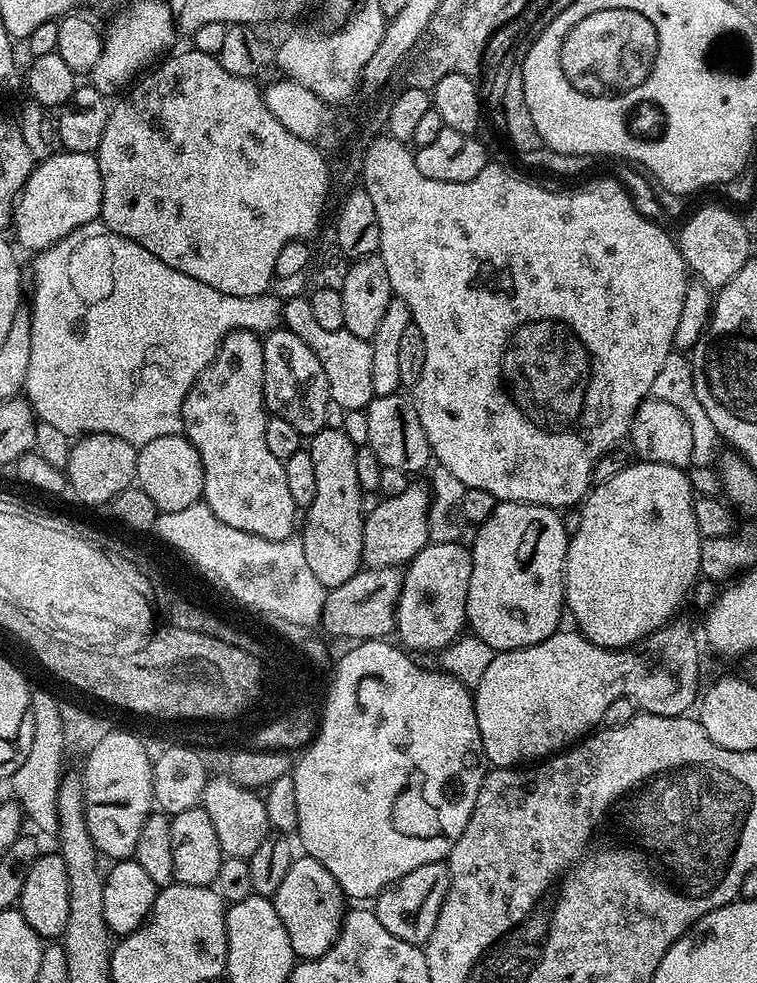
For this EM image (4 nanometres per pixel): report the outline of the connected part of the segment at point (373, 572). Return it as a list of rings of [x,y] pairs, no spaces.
[[[367,568],[359,570],[350,579],[337,588],[331,589],[324,597],[324,608],[318,617],[319,627],[324,627],[332,636],[345,636],[348,642],[382,640],[393,635],[396,626],[396,603],[400,597],[400,587],[404,581],[401,569]]]

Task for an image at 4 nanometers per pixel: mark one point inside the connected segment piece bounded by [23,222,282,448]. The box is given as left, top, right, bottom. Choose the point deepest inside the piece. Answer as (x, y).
(117, 340)

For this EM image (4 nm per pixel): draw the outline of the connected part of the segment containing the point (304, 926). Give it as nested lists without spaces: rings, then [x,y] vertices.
[[[304,854],[293,859],[290,870],[286,870],[286,878],[278,886],[274,903],[278,918],[284,923],[284,928],[288,932],[288,937],[292,943],[292,951],[300,958],[315,958],[324,955],[332,947],[338,933],[342,928],[342,917],[345,915],[346,897],[340,890],[340,884],[330,873],[323,868],[313,856]]]

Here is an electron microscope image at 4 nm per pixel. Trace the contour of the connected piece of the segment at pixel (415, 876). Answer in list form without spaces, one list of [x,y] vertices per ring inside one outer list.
[[[443,863],[423,864],[410,870],[375,897],[374,911],[378,922],[382,922],[382,926],[386,926],[390,934],[394,934],[394,938],[402,938],[402,942],[417,946],[427,944],[440,913],[440,905],[448,894],[449,883],[450,877]]]

